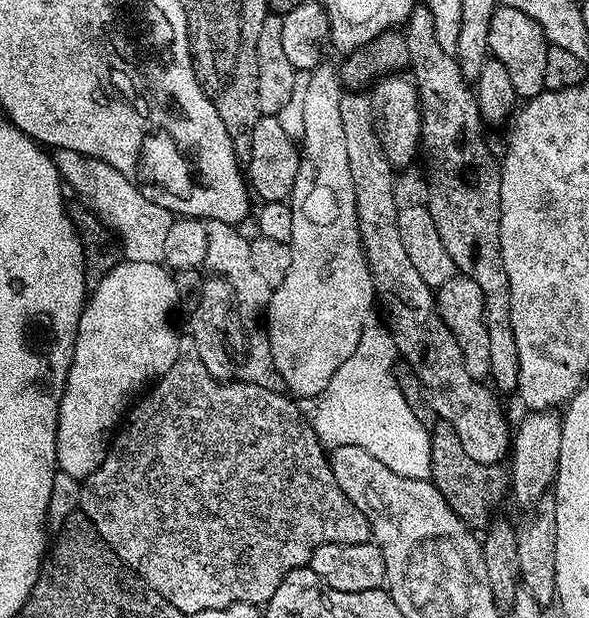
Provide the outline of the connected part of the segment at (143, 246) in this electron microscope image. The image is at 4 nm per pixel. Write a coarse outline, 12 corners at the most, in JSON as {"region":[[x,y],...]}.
{"region":[[99,157],[97,216],[125,260],[163,264],[174,215]]}

